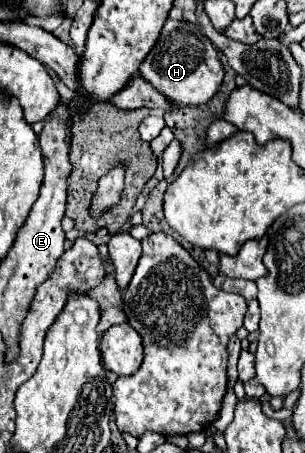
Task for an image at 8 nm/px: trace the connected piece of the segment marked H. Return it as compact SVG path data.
M167 20L155 46L139 66L139 76L159 90L175 106L199 106L209 102L223 82L223 66L211 40L199 26L179 20Z

